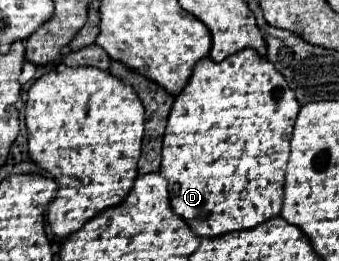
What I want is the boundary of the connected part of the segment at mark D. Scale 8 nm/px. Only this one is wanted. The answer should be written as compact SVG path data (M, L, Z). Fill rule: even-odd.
M243 49L243 51L227 57L221 63L213 63L209 57L205 57L197 63L187 87L175 97L171 115L167 119L167 129L165 129L165 137L163 137L163 159L161 159L161 173L171 187L171 209L181 219L185 219L185 223L191 227L191 231L195 231L195 235L219 237L219 235L225 235L231 231L253 229L281 213L285 167L287 167L287 159L289 159L289 151L291 151L291 131L293 131L299 109L301 109L301 105L297 103L295 93L287 87L287 81L283 79L283 75L279 75L279 71L275 71L275 67L271 67L271 63L267 63L267 59L259 57L257 51L253 51L253 49Z

